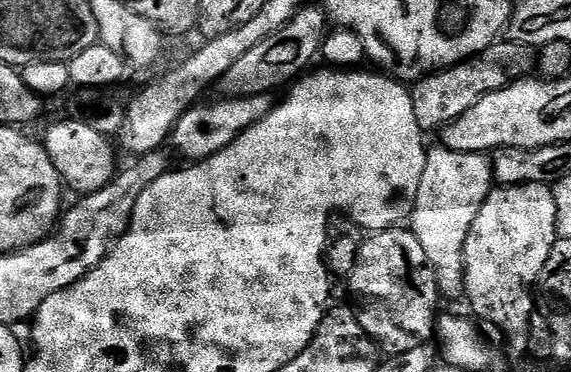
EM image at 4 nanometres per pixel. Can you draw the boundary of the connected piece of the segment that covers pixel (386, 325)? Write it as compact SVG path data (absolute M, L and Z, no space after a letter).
M391 228L371 233L359 249L355 267L348 277L348 284L354 293L353 305L364 332L387 355L403 354L417 346L427 345L435 337L436 323L440 317L438 277L428 256L424 256L424 248L420 245L420 240L416 240L413 230Z

